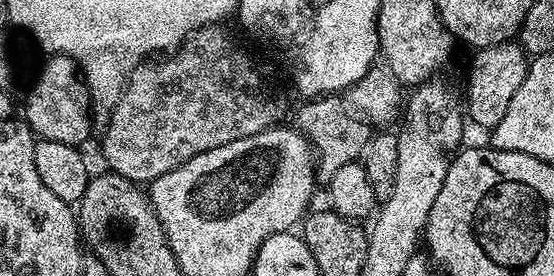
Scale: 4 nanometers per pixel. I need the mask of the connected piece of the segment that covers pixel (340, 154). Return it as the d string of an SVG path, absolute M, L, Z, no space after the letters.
M337 95L309 99L304 104L305 106L297 113L295 125L313 146L316 180L327 183L331 175L339 171L339 167L345 167L347 163L358 160L365 152L365 145L371 136L371 126L368 121L350 111L346 102Z

